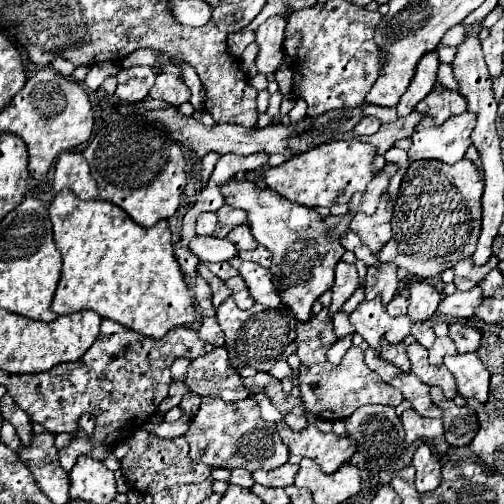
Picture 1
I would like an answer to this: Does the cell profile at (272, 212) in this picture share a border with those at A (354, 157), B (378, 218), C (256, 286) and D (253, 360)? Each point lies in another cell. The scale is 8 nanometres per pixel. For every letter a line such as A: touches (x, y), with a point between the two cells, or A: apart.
A: touches (285, 197)
B: touches (363, 213)
C: touches (275, 288)
D: touches (291, 314)

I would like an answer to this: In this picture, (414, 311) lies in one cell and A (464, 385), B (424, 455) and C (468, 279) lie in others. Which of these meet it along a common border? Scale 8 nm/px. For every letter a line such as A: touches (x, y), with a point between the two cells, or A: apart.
A: apart
B: apart
C: apart

